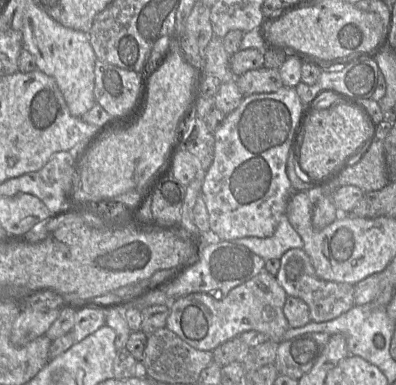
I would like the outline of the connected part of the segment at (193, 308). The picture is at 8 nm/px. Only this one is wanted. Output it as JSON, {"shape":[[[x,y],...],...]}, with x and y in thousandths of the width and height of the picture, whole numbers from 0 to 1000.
{"shape":[[[664,699],[573,764],[482,761],[439,779],[427,797],[417,849],[482,901],[510,912],[538,912],[566,888],[631,857],[672,870],[679,886],[707,891],[717,865],[737,852],[715,813],[722,774],[725,764],[697,719]]]}

